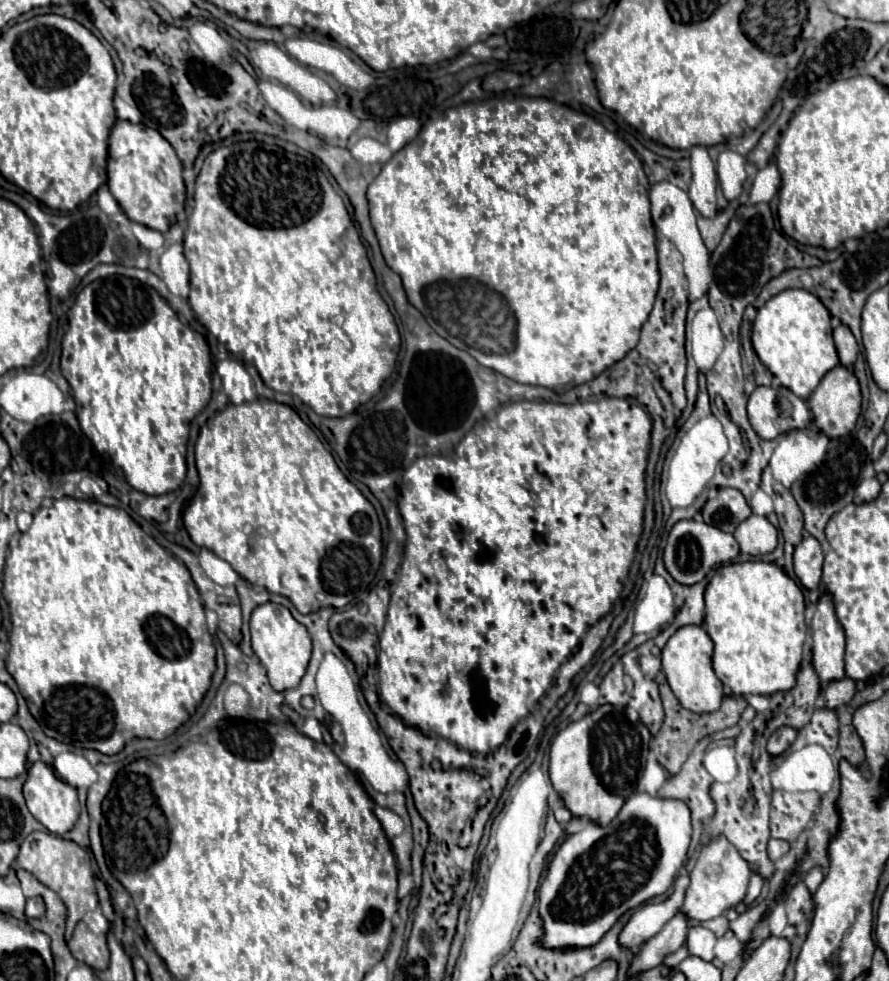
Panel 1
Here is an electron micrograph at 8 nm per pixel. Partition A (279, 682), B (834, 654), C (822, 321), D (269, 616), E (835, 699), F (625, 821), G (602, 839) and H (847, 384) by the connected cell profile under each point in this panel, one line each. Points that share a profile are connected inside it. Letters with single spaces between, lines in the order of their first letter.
A D
B
C
E
F G
H

